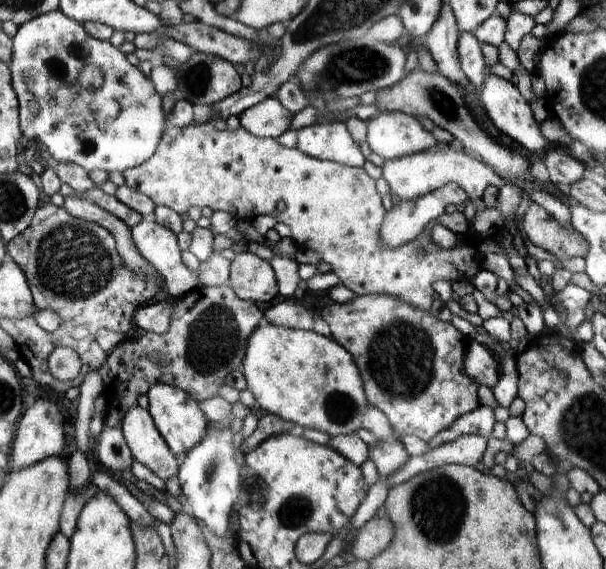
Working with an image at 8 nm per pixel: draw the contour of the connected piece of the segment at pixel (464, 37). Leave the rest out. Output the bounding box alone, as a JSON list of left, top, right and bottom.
[457,32,485,93]

